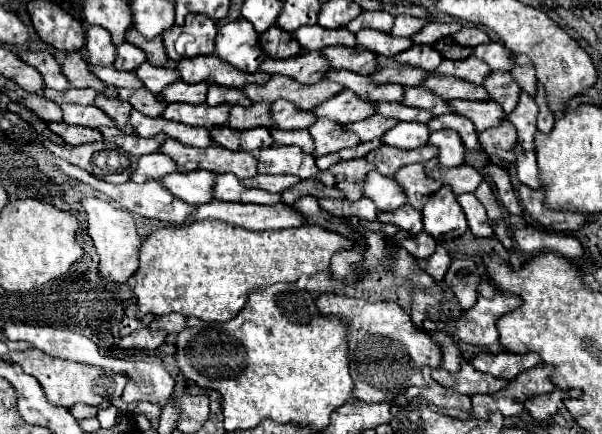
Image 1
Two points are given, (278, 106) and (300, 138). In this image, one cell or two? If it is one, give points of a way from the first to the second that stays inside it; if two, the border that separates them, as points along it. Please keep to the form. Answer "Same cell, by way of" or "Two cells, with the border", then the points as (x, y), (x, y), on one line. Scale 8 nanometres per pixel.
Two cells, with the border (271, 127), (287, 131), (303, 129), (308, 130)

